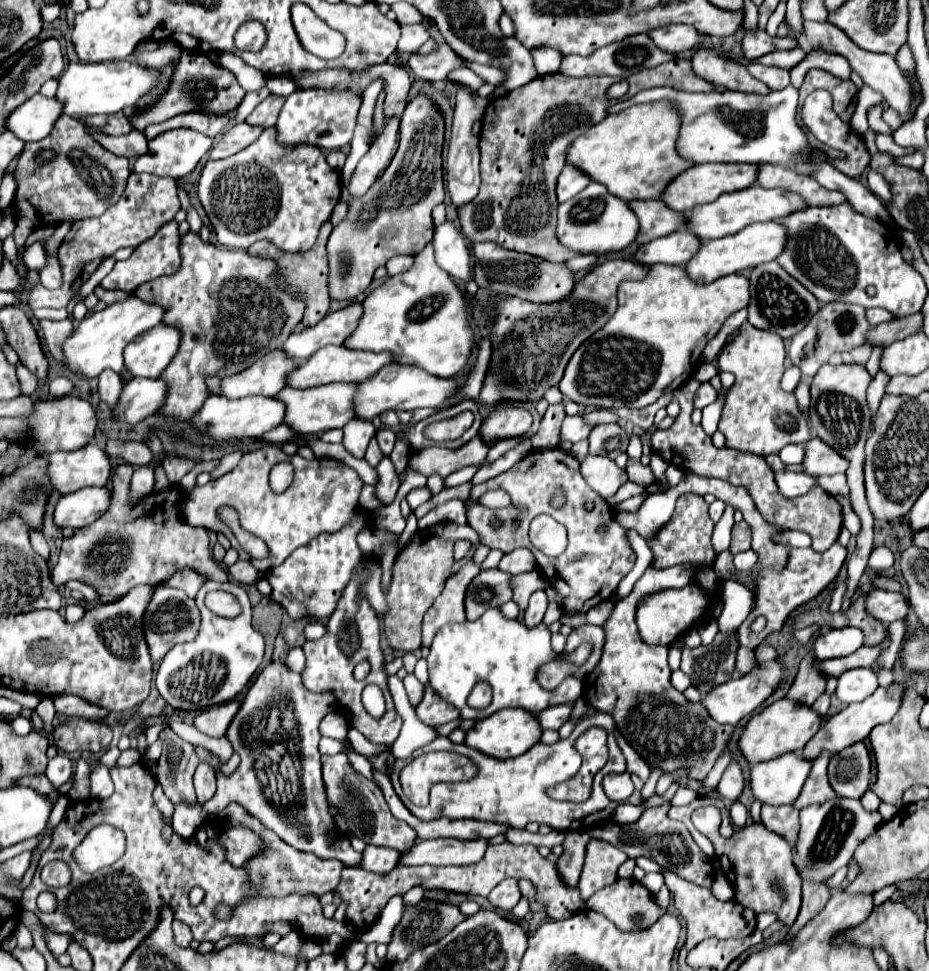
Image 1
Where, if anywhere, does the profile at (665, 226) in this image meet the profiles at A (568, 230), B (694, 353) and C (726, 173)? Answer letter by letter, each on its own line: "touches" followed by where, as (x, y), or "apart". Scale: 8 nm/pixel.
A: touches (637, 220)
B: apart
C: touches (671, 207)

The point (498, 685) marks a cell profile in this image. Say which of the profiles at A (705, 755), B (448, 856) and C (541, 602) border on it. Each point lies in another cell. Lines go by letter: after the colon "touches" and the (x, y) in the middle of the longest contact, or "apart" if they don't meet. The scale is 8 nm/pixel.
A: touches (582, 687)
B: apart
C: touches (532, 626)

